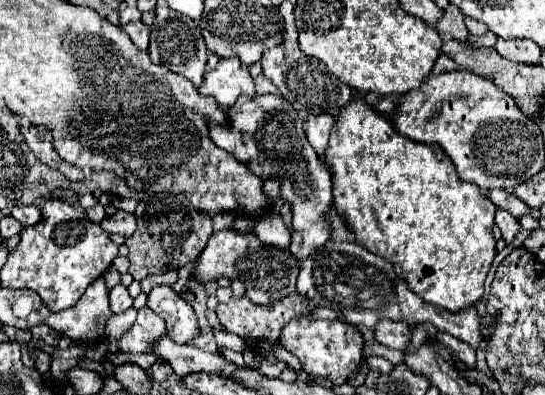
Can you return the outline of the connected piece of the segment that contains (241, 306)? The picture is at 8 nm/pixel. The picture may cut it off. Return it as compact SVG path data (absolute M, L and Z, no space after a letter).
M292 293L290 297L284 297L282 301L270 303L270 305L256 305L246 295L244 297L232 297L228 303L218 303L216 313L218 313L218 319L220 319L220 323L222 323L222 327L226 331L236 333L242 339L248 339L250 341L250 349L256 349L258 351L258 341L260 339L266 339L274 347L280 345L282 327L288 321L296 319L296 317L310 315L314 309L316 309L316 303L314 301L310 301L308 297L302 297L298 293Z

